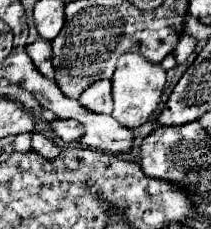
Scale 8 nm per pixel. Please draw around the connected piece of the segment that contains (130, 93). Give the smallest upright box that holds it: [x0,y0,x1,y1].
[112,53,166,129]

